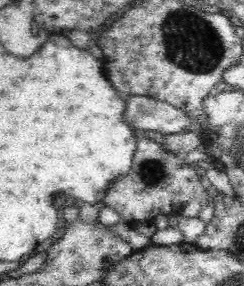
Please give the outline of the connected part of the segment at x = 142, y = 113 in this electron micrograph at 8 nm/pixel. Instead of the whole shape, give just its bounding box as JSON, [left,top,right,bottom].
[124,95,195,135]

